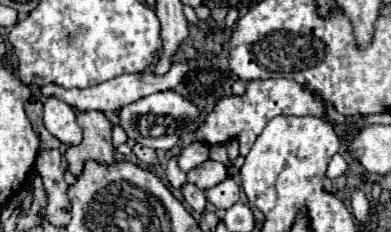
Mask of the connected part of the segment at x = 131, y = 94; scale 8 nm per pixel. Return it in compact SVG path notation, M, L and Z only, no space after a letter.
M181 60L181 62L175 62L171 66L171 70L167 74L155 74L151 70L147 72L141 72L141 74L123 74L123 76L117 76L109 82L103 82L103 84L97 84L97 86L91 86L91 88L85 88L85 90L61 90L61 86L43 86L41 92L43 96L57 96L61 98L63 102L67 102L69 106L73 106L75 110L79 112L91 112L91 110L99 110L99 112L109 112L109 110L121 110L123 106L127 104L133 104L137 102L139 98L145 98L145 96L151 96L155 92L163 92L163 90L173 90L177 84L181 84L183 76L191 70L191 64L189 60Z

